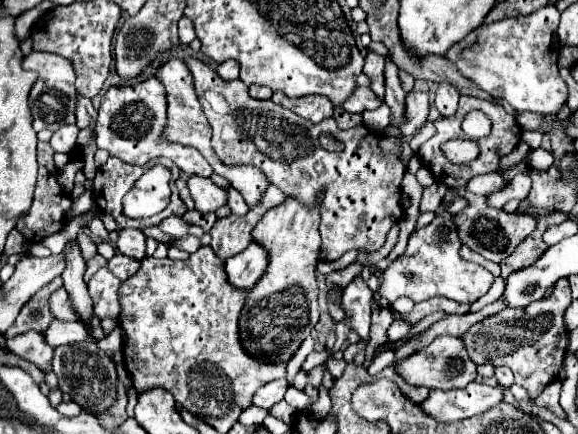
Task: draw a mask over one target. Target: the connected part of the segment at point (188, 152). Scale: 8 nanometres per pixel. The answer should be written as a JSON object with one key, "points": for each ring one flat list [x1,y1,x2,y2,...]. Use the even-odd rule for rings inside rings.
{"points":[[147,79,141,85,133,87,109,87,101,99,99,117,95,125,97,147,105,149,111,157,119,157,129,165,145,165,155,157,169,157,187,177,211,177,213,169,201,157,195,147,179,145,167,141,163,131,167,127,167,93,159,79]]}

